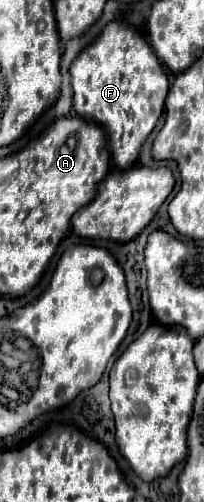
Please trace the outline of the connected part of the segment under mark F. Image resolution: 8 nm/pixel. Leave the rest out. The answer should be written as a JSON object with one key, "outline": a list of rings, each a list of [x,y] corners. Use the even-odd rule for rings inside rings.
{"outline":[[[108,23],[100,37],[88,45],[72,63],[74,111],[78,117],[98,123],[110,143],[112,161],[118,169],[134,167],[142,143],[156,127],[168,93],[164,67],[152,53],[146,39],[124,23]]]}

